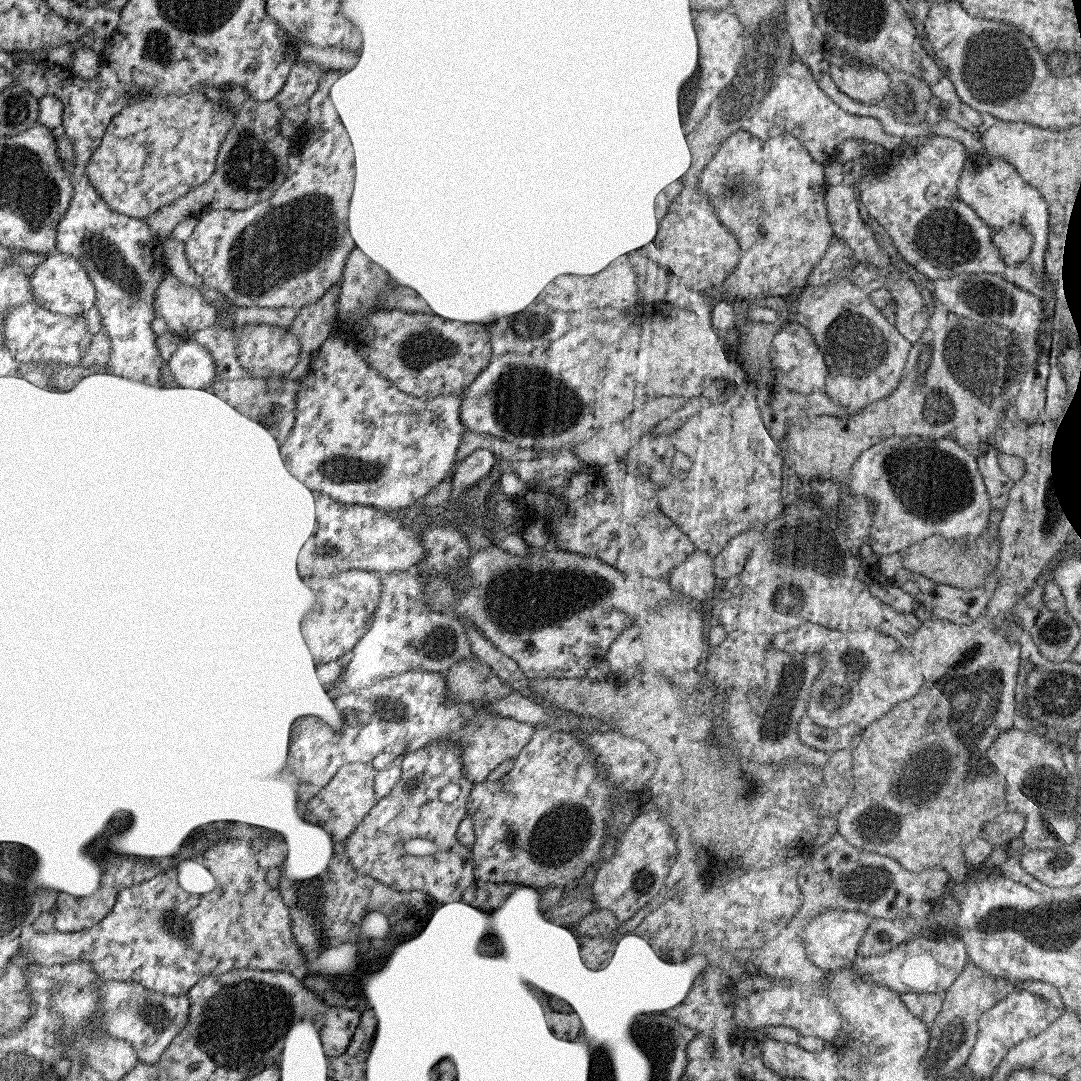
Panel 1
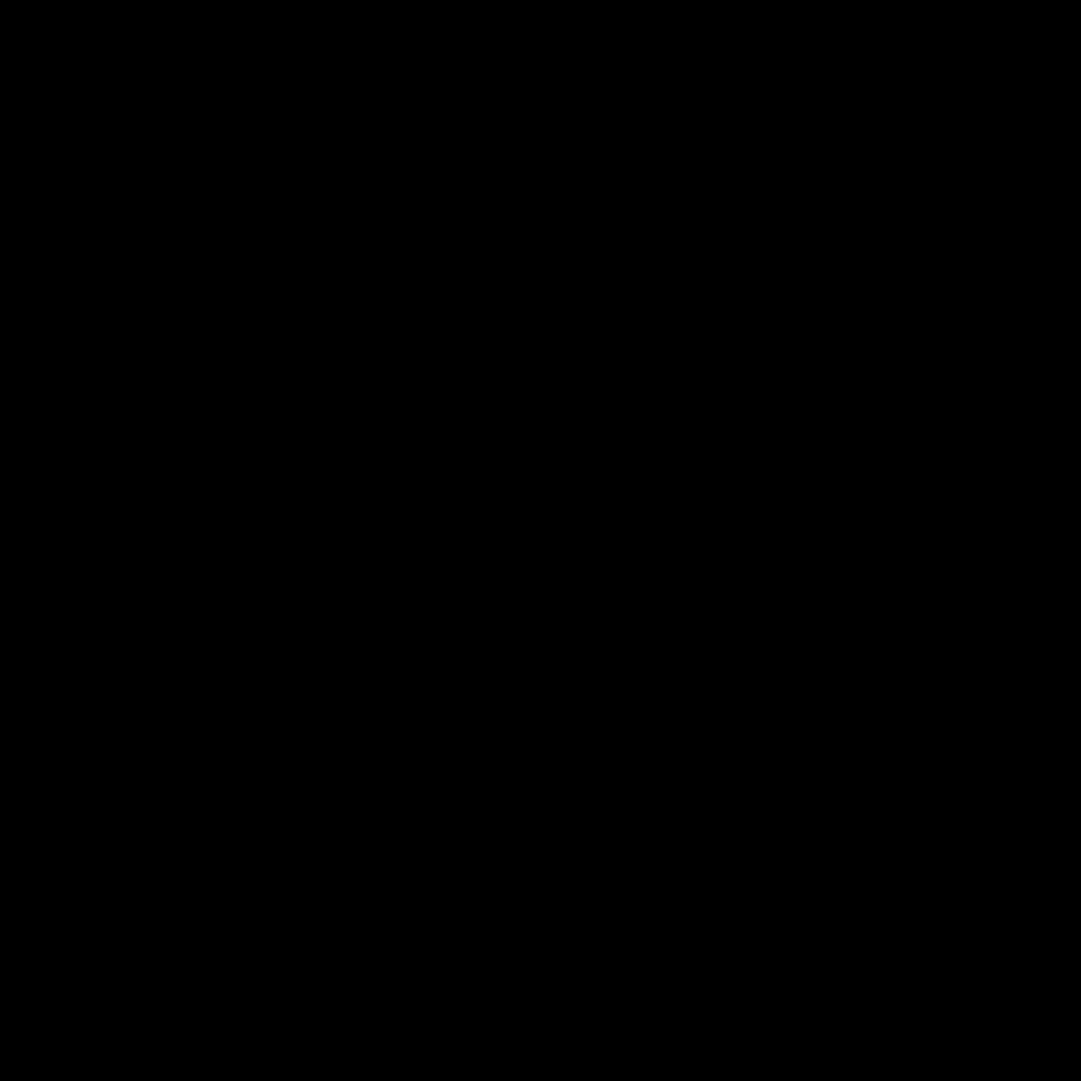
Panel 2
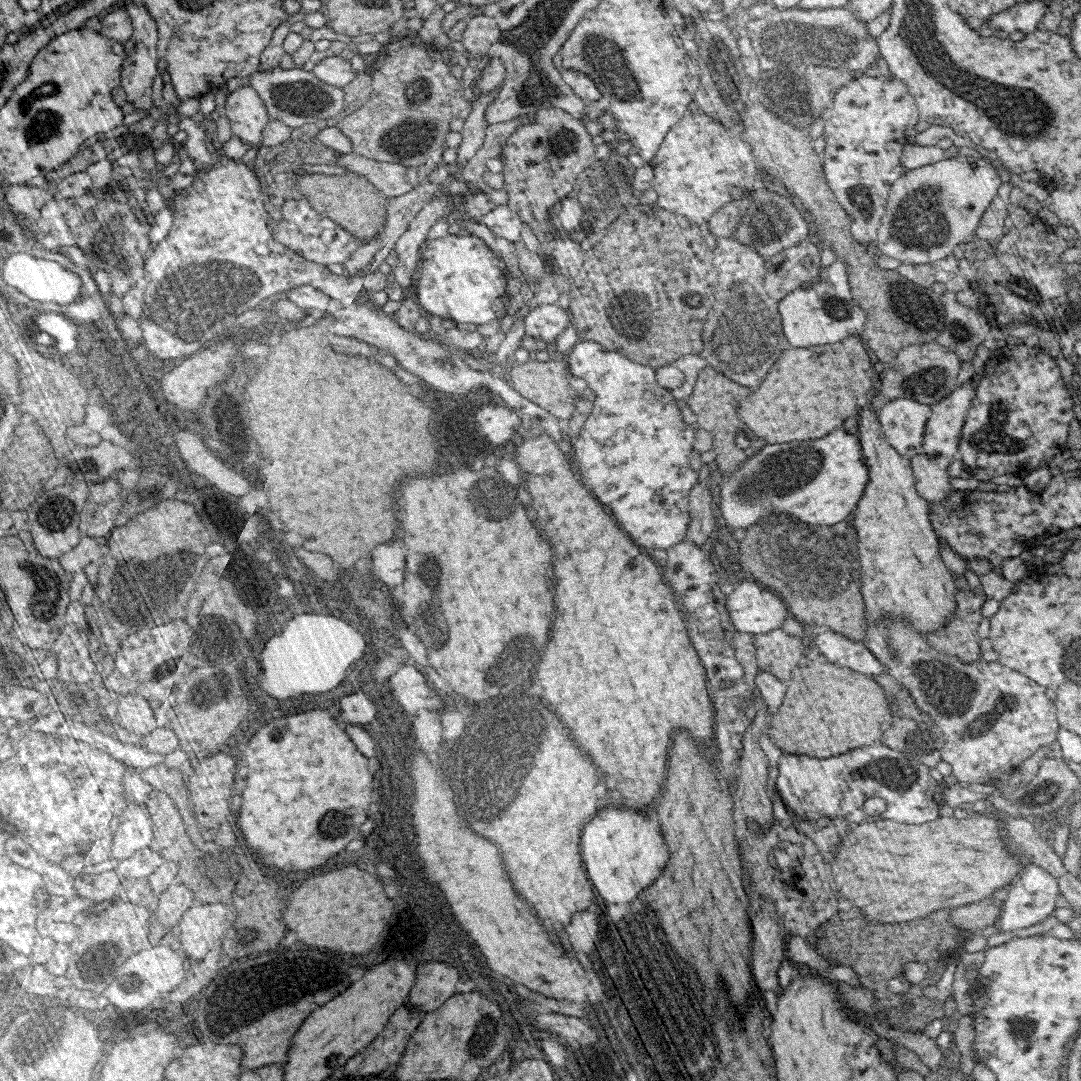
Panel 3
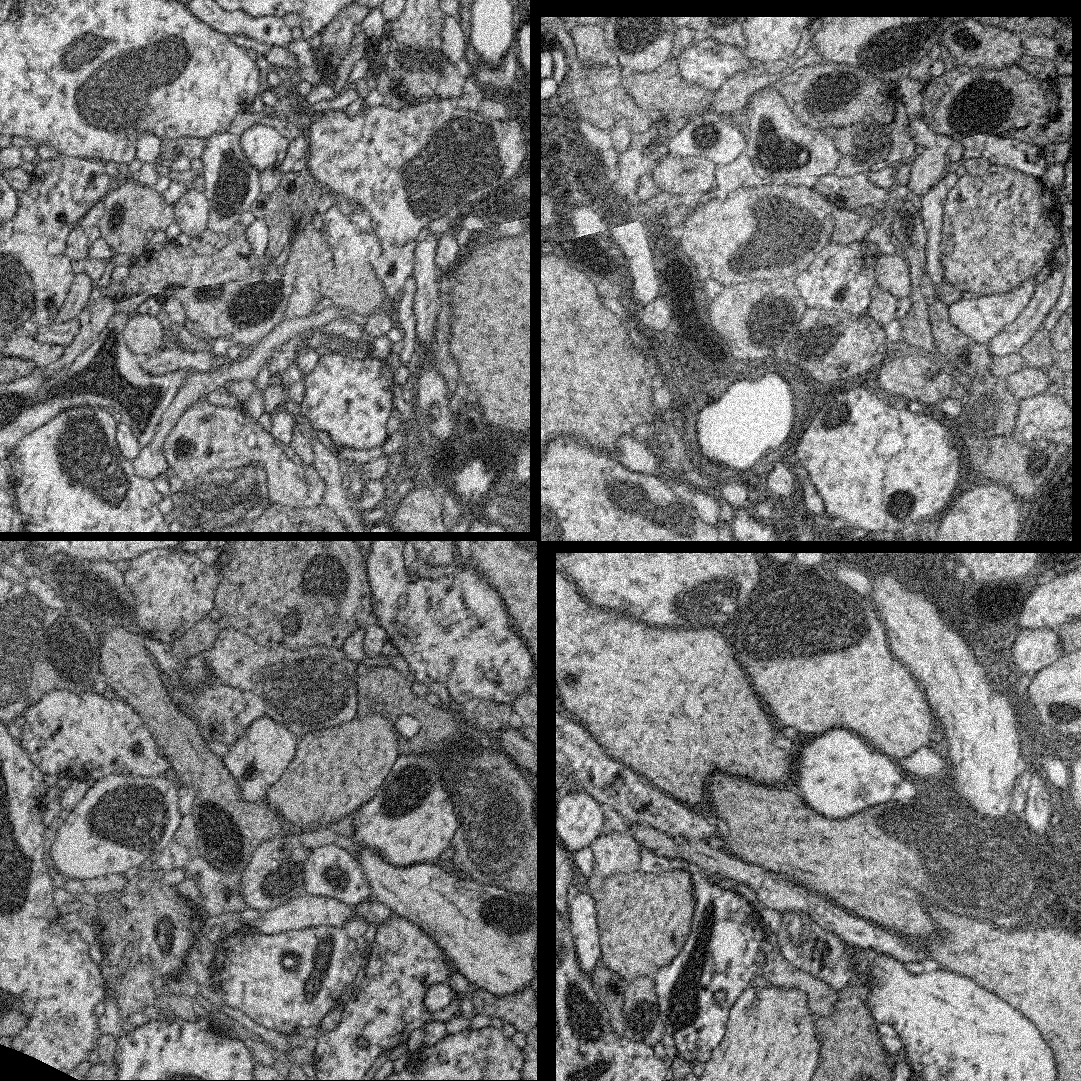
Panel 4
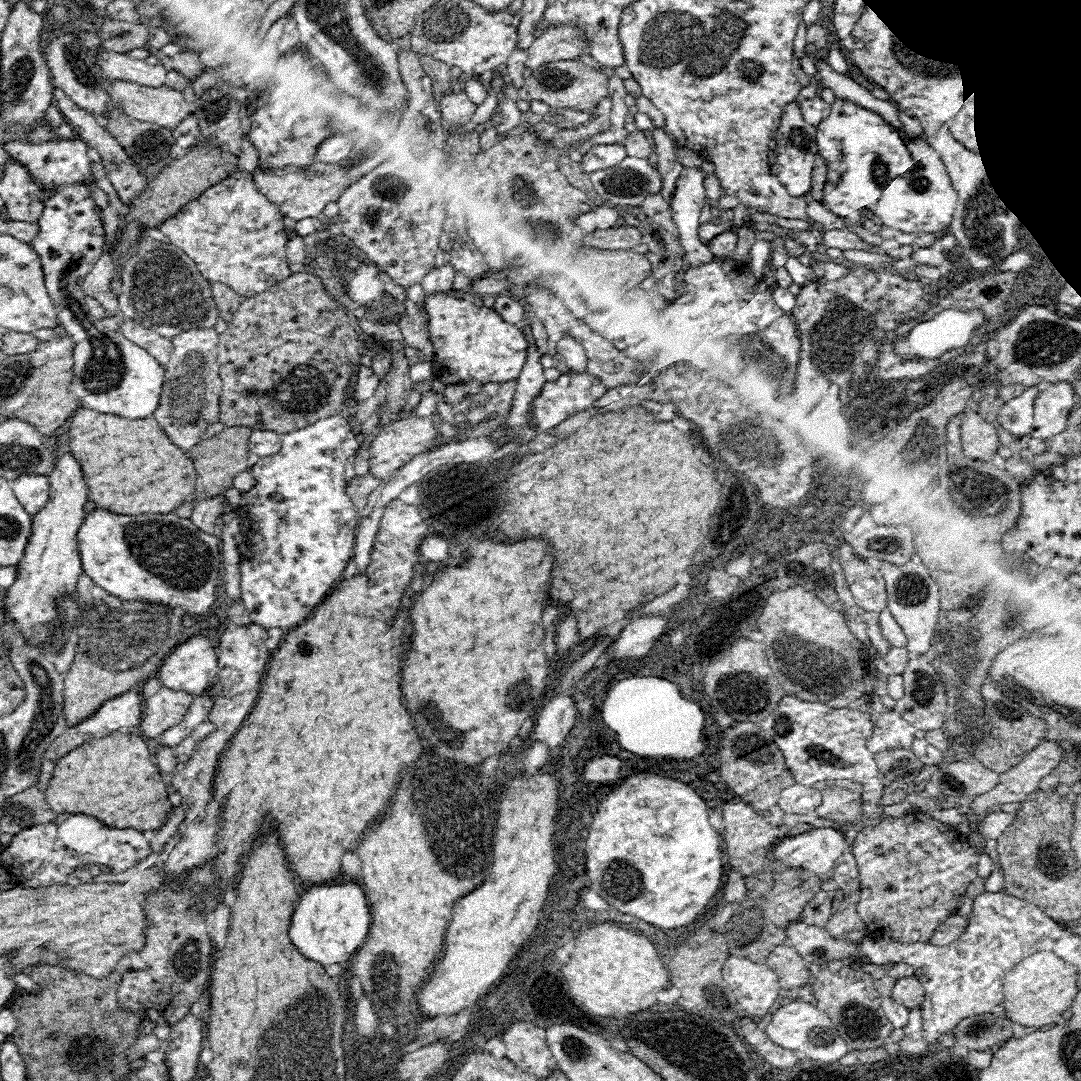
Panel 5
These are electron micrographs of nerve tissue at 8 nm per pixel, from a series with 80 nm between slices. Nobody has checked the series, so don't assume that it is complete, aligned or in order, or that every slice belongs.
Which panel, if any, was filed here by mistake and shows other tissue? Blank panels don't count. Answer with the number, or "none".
1

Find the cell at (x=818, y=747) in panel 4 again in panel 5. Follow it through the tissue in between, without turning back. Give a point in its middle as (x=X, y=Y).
(x=333, y=924)

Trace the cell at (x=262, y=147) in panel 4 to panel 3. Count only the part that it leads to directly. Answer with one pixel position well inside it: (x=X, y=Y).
(x=244, y=109)

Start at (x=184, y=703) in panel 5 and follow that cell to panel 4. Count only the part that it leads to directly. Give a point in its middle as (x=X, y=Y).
(x=618, y=851)

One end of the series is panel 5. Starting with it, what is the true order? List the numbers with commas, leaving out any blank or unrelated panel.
5, 3, 4

